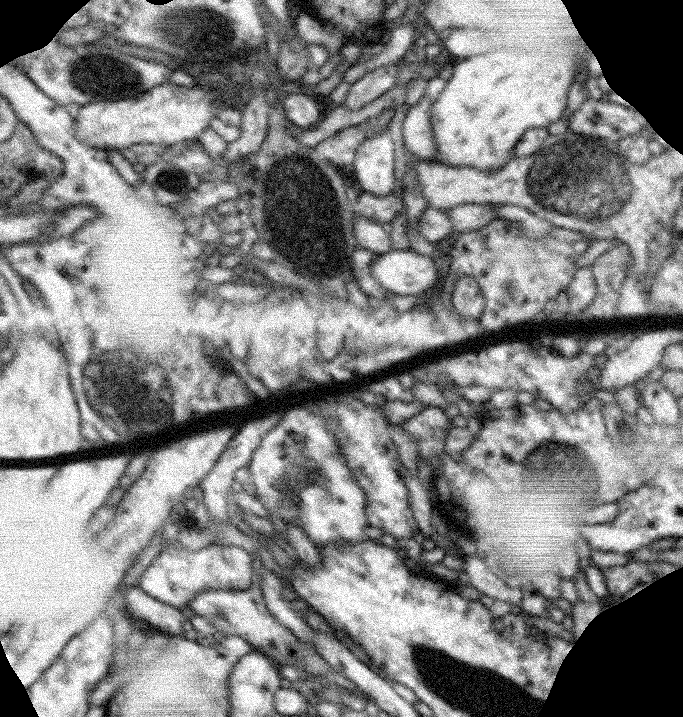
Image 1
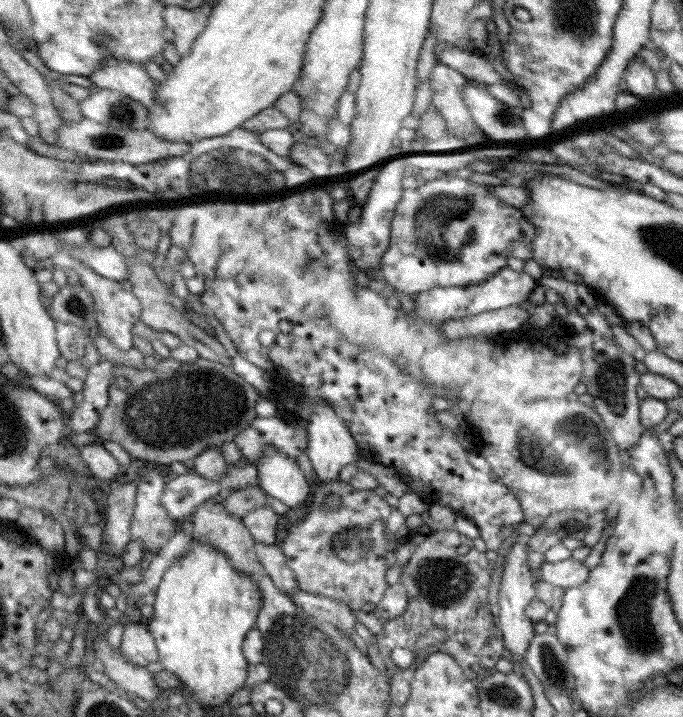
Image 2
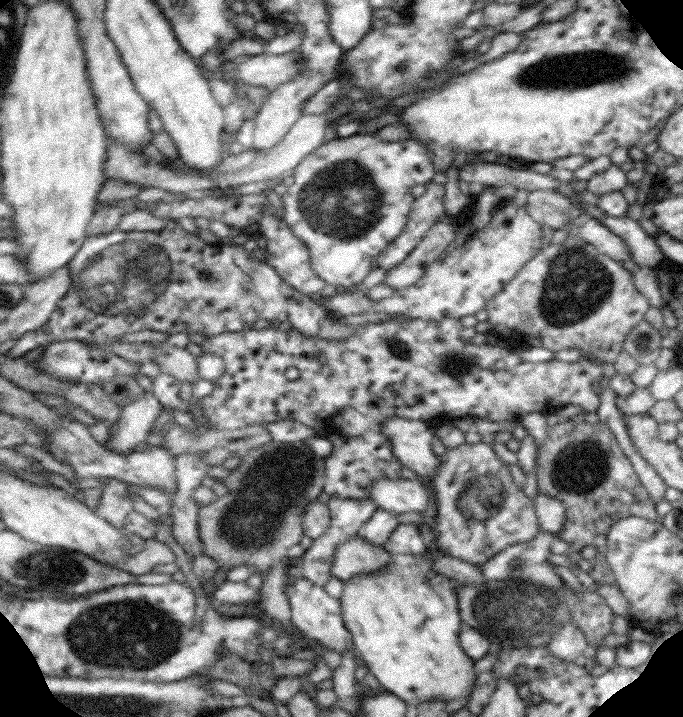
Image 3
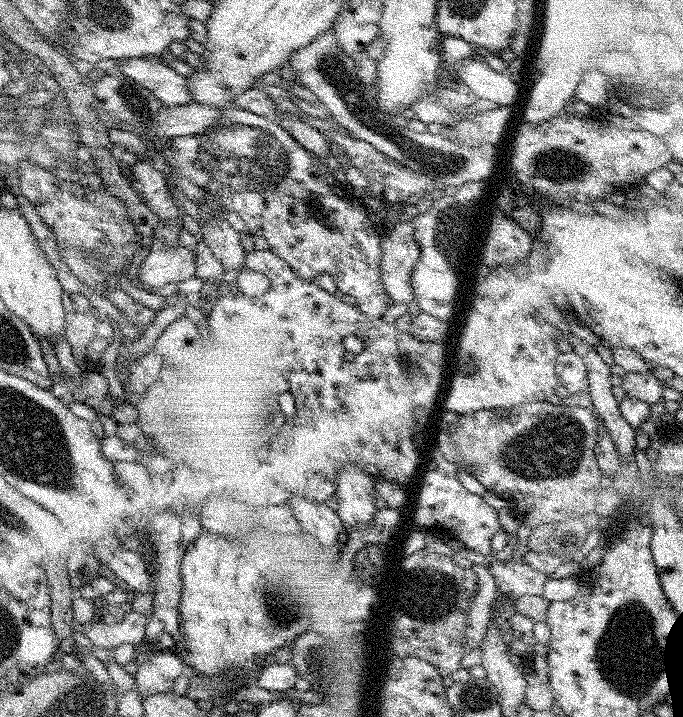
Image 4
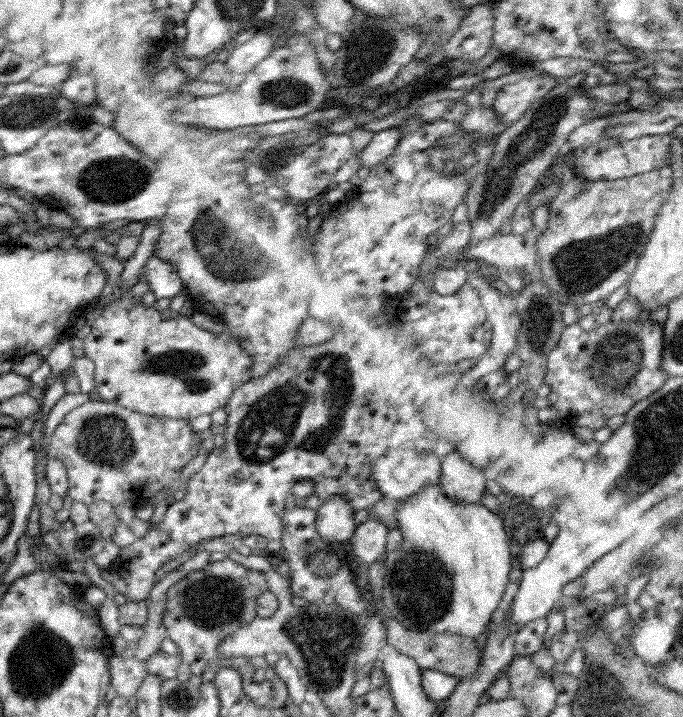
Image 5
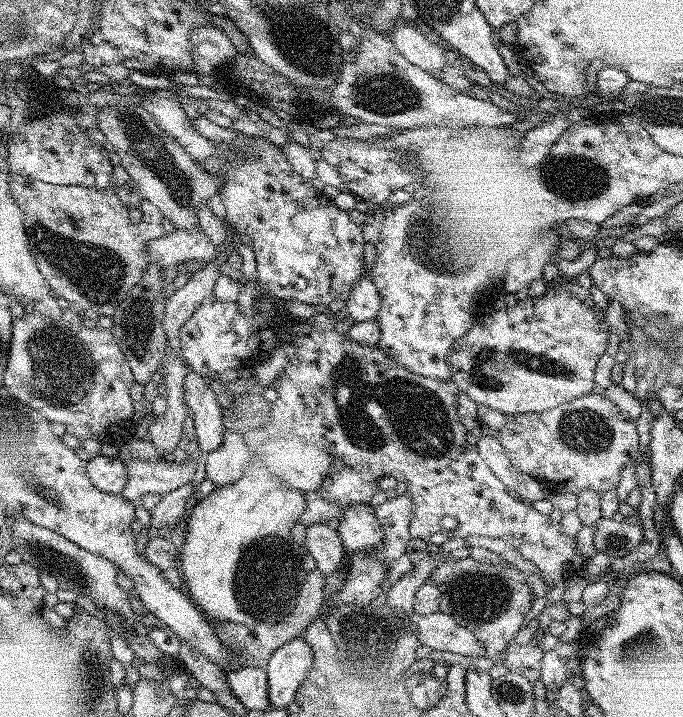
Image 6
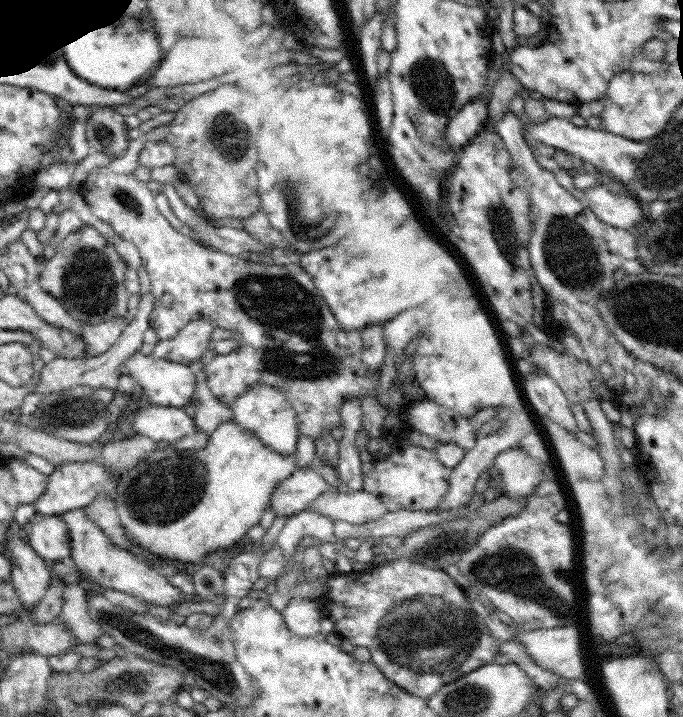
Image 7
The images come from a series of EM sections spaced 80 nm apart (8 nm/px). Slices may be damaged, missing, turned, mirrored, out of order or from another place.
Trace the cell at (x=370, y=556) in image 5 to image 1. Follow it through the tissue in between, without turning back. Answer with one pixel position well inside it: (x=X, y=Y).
(x=398, y=271)

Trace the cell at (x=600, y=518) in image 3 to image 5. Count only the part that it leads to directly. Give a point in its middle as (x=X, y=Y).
(x=202, y=609)

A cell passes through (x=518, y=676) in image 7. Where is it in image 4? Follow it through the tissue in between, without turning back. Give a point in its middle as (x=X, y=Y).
(x=2, y=339)

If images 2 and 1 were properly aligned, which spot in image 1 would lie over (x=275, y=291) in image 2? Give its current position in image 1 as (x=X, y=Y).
(x=282, y=359)

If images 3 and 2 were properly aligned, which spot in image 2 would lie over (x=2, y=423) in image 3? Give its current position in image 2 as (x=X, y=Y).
(x=34, y=207)

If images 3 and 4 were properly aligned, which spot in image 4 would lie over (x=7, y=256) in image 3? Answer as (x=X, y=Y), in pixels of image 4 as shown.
(x=166, y=66)

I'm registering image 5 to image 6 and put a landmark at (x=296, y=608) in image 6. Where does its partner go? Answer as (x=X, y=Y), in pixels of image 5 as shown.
(x=391, y=612)

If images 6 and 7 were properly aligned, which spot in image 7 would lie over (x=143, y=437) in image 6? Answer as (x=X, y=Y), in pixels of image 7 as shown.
(x=330, y=572)

